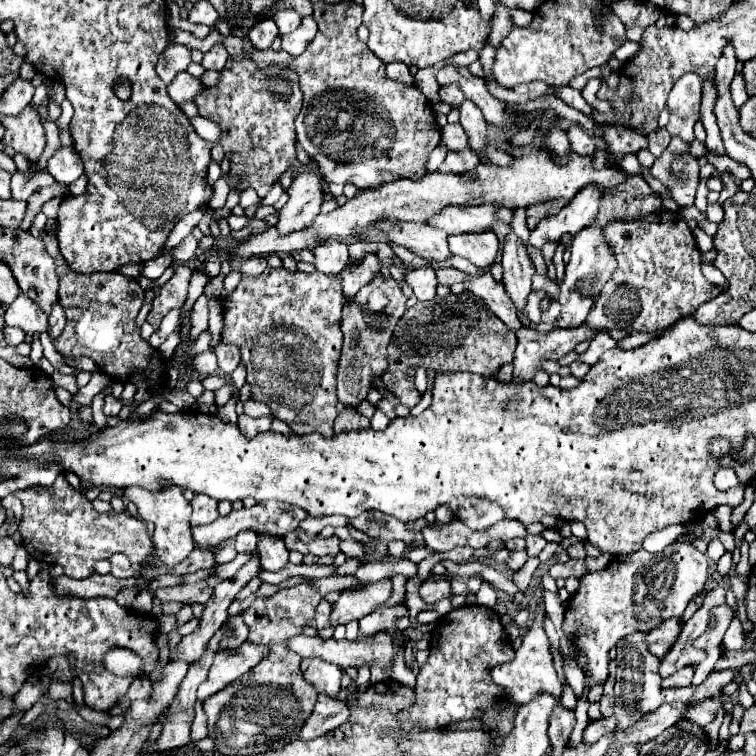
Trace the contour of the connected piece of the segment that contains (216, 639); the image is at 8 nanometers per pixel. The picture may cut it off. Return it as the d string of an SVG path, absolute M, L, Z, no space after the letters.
M222 626L206 644L204 656L196 664L190 664L188 674L178 688L176 700L170 704L170 716L162 724L162 736L154 744L154 750L172 750L178 746L186 746L190 742L190 724L194 720L196 690L206 680L210 660L220 648L220 642L224 638L224 630L228 630L228 628Z

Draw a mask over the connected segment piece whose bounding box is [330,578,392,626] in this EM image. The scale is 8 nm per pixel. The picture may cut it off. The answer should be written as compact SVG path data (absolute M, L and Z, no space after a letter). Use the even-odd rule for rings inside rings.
M384 578L374 584L366 584L358 590L354 588L344 590L338 602L334 604L330 622L332 626L338 626L338 624L348 624L350 620L360 620L362 616L382 606L390 596L392 596L392 578Z

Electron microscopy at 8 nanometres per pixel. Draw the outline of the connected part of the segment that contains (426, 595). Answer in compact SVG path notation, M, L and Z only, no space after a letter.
M424 580L418 592L420 592L422 600L428 602L428 604L434 604L442 598L452 598L454 596L448 580Z

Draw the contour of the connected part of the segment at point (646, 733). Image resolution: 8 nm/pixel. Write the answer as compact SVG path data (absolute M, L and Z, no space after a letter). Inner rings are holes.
M672 702L672 704L662 704L658 710L650 712L646 718L642 718L636 726L630 726L626 730L616 732L616 746L622 744L644 744L648 740L654 740L660 732L664 732L666 728L674 726L684 712L688 712L692 708L692 704L684 704L684 702Z

